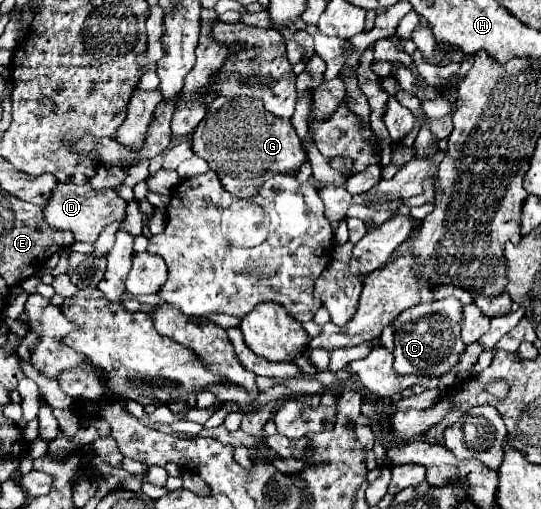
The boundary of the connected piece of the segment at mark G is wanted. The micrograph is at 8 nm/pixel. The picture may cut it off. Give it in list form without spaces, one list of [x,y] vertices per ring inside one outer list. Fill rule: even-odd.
[[[216,96],[192,134],[192,150],[208,162],[220,176],[224,188],[238,198],[252,198],[268,176],[298,172],[300,164],[306,160],[292,122],[266,112],[262,100],[256,98],[246,102],[246,98],[228,100]]]

